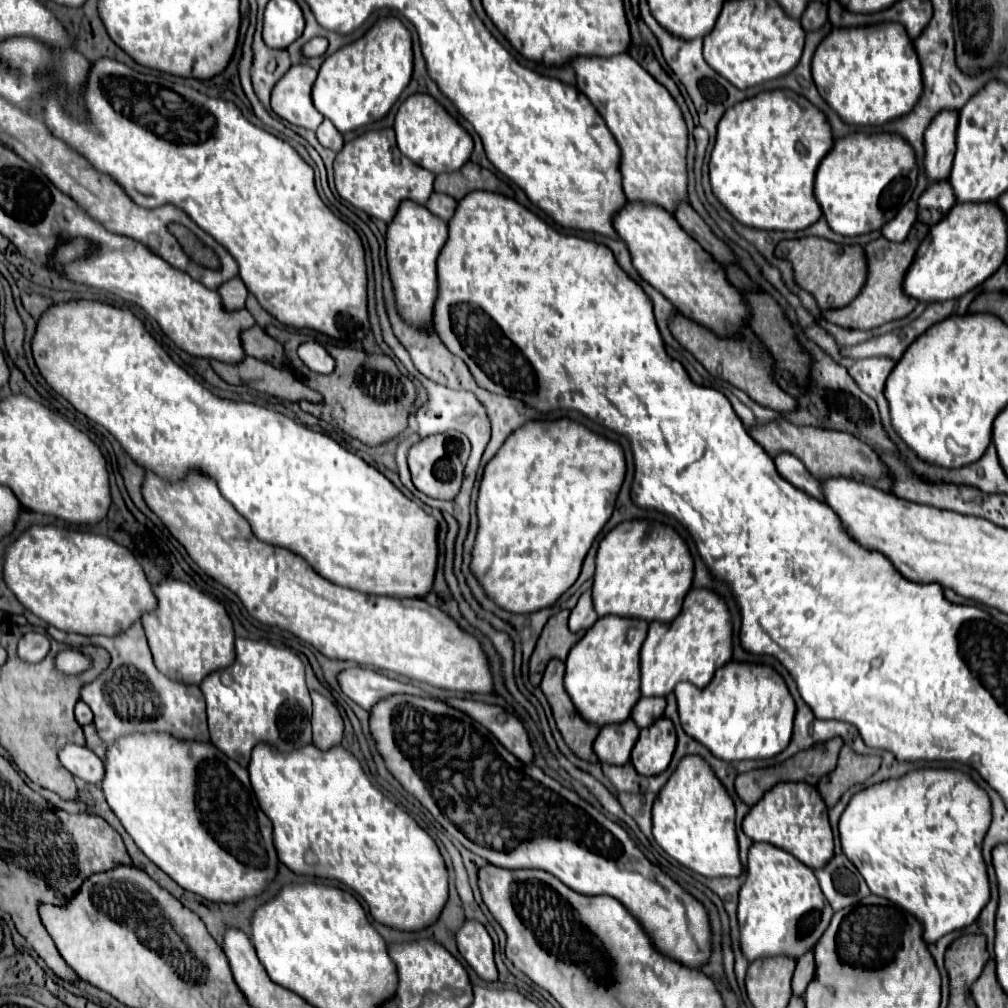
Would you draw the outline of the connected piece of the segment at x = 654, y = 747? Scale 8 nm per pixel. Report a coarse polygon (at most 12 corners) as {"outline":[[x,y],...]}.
{"outline":[[662,716],[640,732],[630,762],[642,776],[670,764],[676,730]]}

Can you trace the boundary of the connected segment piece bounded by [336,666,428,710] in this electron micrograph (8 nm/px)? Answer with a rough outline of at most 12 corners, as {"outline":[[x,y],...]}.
{"outline":[[352,666],[338,676],[340,690],[364,710],[378,700],[422,690],[368,668]]}

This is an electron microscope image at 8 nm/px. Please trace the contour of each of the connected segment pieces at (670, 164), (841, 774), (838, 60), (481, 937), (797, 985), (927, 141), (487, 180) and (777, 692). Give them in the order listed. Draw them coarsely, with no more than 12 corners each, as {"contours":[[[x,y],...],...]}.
{"contours":[[[628,54],[574,58],[630,202],[688,202],[688,128]],[[840,750],[836,770],[820,778],[818,790],[828,808],[852,784],[880,768],[880,756]],[[898,22],[832,28],[812,58],[848,124],[882,126],[922,94]],[[476,920],[456,934],[458,950],[488,982],[498,980],[492,938]],[[814,950],[800,958],[792,992],[804,994],[814,978]],[[956,110],[936,114],[924,134],[930,182],[948,178]],[[474,162],[438,174],[434,190],[462,200],[494,190],[494,174]],[[730,660],[674,690],[686,734],[714,756],[762,760],[796,704],[766,664]]]}

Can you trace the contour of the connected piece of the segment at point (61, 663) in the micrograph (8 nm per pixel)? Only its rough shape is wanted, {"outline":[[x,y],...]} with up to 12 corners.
{"outline":[[70,652],[56,658],[56,666],[64,674],[80,674],[90,666],[90,658]]}

